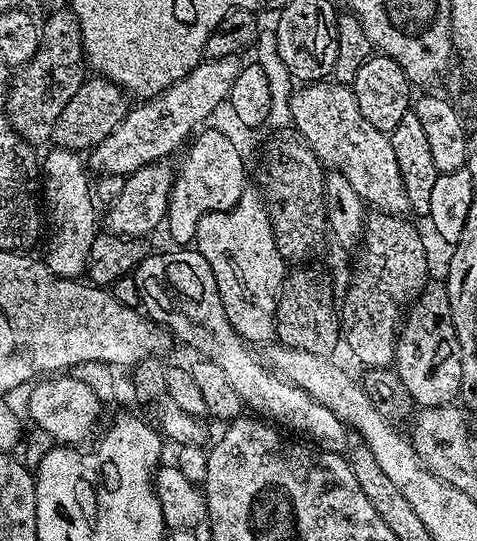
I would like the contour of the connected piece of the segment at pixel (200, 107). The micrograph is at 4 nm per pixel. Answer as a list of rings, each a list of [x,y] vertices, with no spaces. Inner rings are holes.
[[[240,57],[205,60],[185,77],[178,79],[178,83],[170,86],[165,93],[141,100],[137,109],[136,106],[129,108],[121,125],[114,127],[114,131],[110,131],[110,135],[106,135],[106,139],[102,139],[102,143],[91,150],[91,168],[96,168],[100,175],[127,175],[155,161],[171,158],[171,153],[176,148],[179,150],[197,132],[198,127],[207,122],[204,120],[219,105],[223,106],[227,102],[230,87],[234,87],[234,79],[238,79],[241,68]]]

